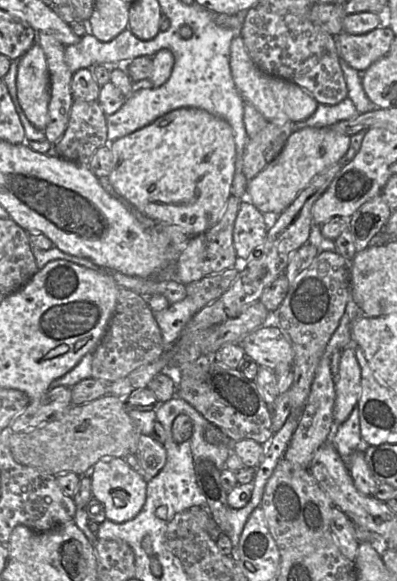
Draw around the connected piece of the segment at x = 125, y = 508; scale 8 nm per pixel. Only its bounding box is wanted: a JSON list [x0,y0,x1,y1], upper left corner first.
[90,458,147,523]

